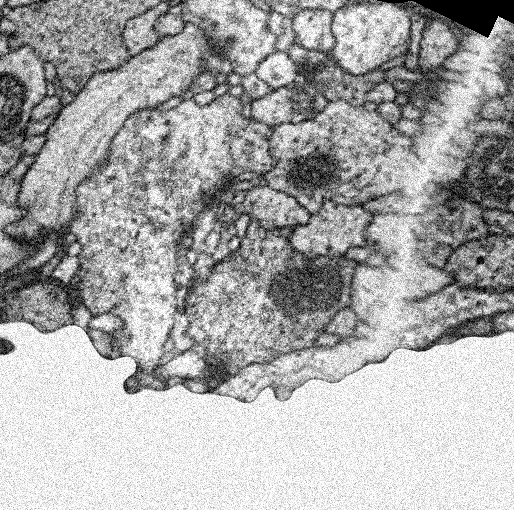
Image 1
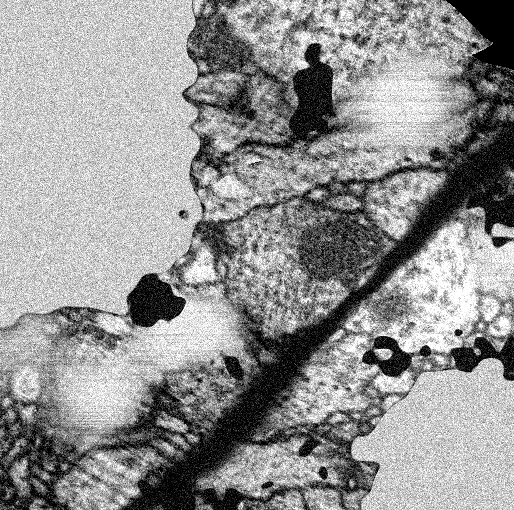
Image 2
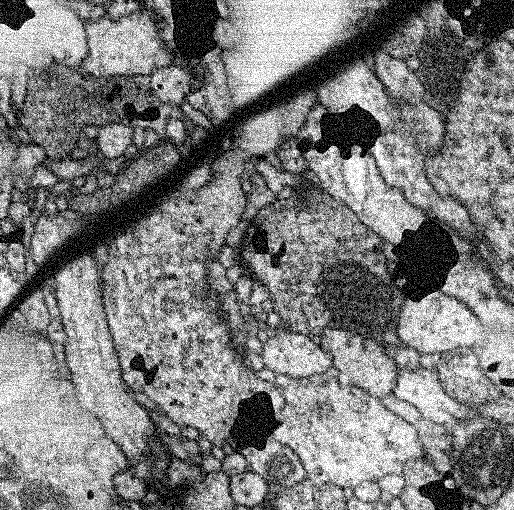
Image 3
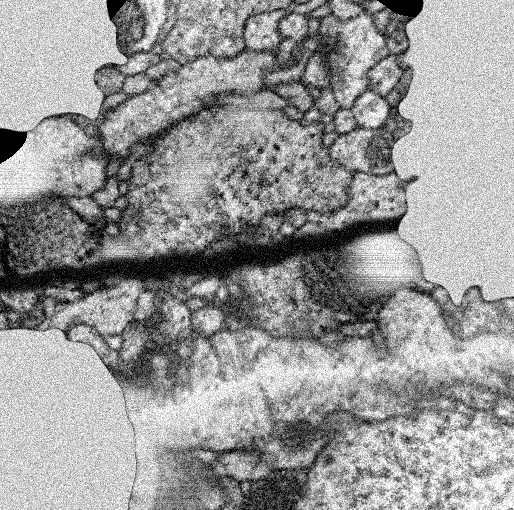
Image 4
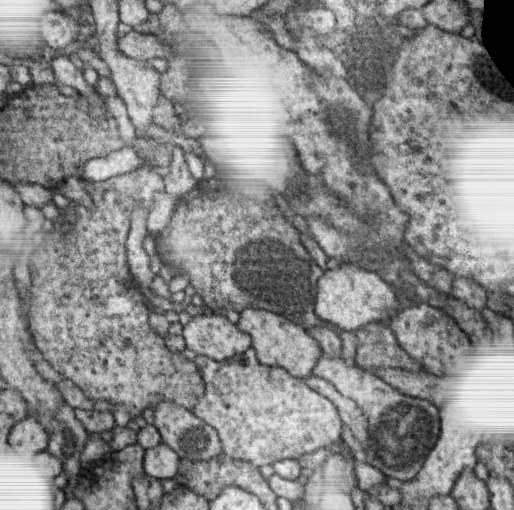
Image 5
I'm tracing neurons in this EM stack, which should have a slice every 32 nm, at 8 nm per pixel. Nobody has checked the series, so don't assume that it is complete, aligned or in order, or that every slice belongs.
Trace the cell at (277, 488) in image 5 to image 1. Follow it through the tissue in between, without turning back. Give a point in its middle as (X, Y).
(380, 92)

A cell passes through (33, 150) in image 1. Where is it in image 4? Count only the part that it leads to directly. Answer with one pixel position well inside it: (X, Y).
(136, 83)

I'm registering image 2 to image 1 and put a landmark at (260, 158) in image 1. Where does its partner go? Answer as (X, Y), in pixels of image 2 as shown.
(355, 347)

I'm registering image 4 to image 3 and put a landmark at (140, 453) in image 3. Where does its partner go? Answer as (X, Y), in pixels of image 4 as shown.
(278, 60)

